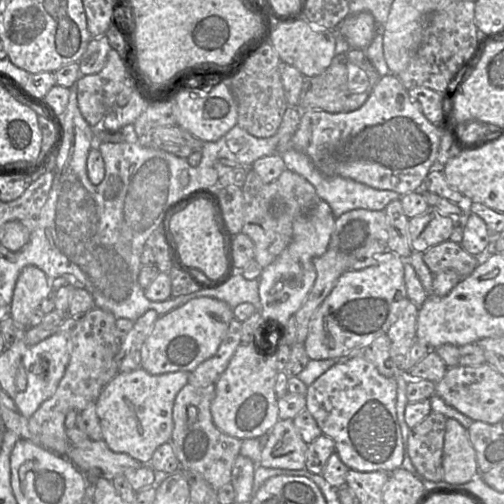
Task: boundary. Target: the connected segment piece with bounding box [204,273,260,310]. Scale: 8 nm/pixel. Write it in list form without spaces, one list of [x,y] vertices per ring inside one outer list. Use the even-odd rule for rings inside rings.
[[[240,273],[234,276],[223,286],[204,290],[205,297],[212,297],[228,303],[232,308],[240,303],[253,304],[260,309],[259,279],[246,279]]]

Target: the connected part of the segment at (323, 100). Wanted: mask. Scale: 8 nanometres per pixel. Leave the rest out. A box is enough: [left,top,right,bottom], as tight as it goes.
[298,49,380,113]

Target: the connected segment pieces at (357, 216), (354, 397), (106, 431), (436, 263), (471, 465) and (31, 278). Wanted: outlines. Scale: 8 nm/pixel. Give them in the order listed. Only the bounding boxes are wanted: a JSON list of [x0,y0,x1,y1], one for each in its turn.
[[293,209,390,344],[306,358,405,473],[95,368,189,465],[423,240,482,279],[443,418,480,484],[10,265,52,330]]

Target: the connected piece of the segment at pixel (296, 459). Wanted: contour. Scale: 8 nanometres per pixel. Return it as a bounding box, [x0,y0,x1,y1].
[257,419,306,469]

